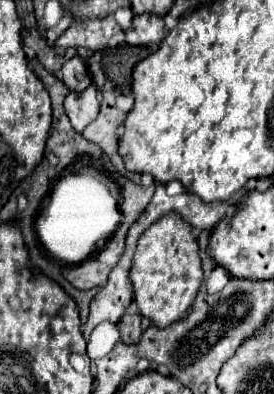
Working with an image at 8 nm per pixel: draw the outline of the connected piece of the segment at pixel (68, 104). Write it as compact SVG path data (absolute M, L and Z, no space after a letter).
M95 84L85 88L83 92L69 92L65 98L65 112L71 120L71 126L77 132L83 132L83 128L93 122L99 114L99 90Z

